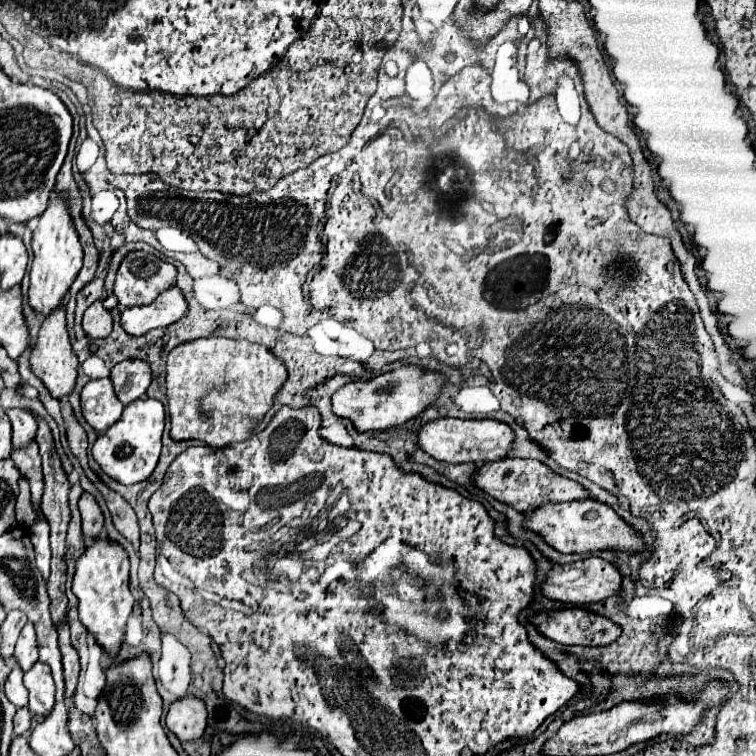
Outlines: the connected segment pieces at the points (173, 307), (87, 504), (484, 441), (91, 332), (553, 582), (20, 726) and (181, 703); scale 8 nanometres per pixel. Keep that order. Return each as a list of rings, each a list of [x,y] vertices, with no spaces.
[[[178,287],[162,293],[152,305],[130,307],[122,311],[122,325],[130,335],[144,335],[156,327],[168,327],[188,313],[188,301]]]
[[[82,493],[80,497],[80,513],[82,513],[82,531],[86,537],[98,537],[104,527],[102,511],[96,503],[96,499],[90,493]]]
[[[440,417],[432,423],[426,423],[418,431],[420,447],[430,453],[434,459],[448,461],[448,463],[494,463],[508,457],[508,451],[514,447],[516,433],[508,423],[494,421],[494,419],[454,419],[454,417]]]
[[[102,299],[94,301],[94,303],[86,309],[82,327],[84,327],[86,335],[92,337],[92,339],[108,337],[108,333],[112,331],[112,313],[102,305]]]
[[[588,557],[576,563],[568,565],[554,565],[554,569],[548,573],[546,583],[542,585],[542,593],[554,601],[570,603],[570,605],[586,605],[586,603],[598,603],[612,595],[618,595],[622,591],[622,575],[620,571],[606,559],[600,557]]]
[[[20,707],[14,715],[14,735],[24,735],[30,729],[32,713],[28,707]]]
[[[182,697],[174,701],[166,715],[166,727],[182,741],[196,741],[204,735],[206,729],[206,707],[204,701],[198,697]]]

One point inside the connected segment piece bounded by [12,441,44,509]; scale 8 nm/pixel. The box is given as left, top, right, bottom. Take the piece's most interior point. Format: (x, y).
(27, 459)

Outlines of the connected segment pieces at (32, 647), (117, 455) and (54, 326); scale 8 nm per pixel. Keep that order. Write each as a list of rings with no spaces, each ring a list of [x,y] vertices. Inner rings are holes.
[[[26,623],[24,629],[22,629],[22,633],[20,633],[16,651],[14,651],[16,663],[22,667],[22,671],[28,671],[28,669],[38,661],[36,640],[37,637],[34,635],[34,625],[32,625],[32,623]]]
[[[140,397],[128,403],[116,425],[112,425],[96,439],[92,447],[92,455],[102,467],[102,471],[112,479],[124,485],[140,483],[148,475],[152,475],[158,463],[160,449],[162,449],[162,431],[164,431],[164,405],[158,399]]]
[[[58,305],[50,315],[46,315],[40,333],[38,333],[38,343],[32,351],[30,357],[32,371],[42,379],[42,383],[48,387],[52,397],[60,399],[64,395],[70,395],[76,383],[76,369],[78,369],[78,357],[72,349],[70,337],[68,337],[68,327],[66,327],[66,305]]]

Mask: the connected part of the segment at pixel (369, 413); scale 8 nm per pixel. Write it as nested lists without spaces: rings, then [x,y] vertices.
[[[402,365],[394,371],[382,373],[368,381],[346,383],[332,395],[332,411],[338,417],[352,419],[354,427],[360,433],[388,429],[388,427],[404,425],[410,419],[424,413],[428,407],[432,407],[440,399],[440,393],[444,391],[446,383],[448,379],[442,371],[426,369],[422,365]]]

